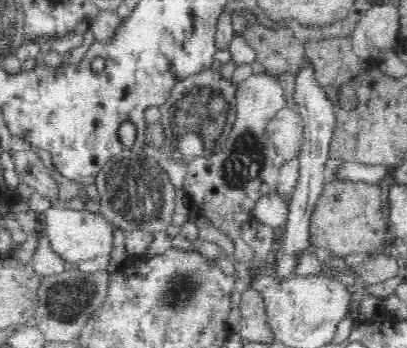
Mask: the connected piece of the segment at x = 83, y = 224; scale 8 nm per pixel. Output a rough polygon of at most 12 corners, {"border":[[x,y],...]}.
{"border":[[45,212],[63,259],[109,255],[115,227],[99,213]]}

